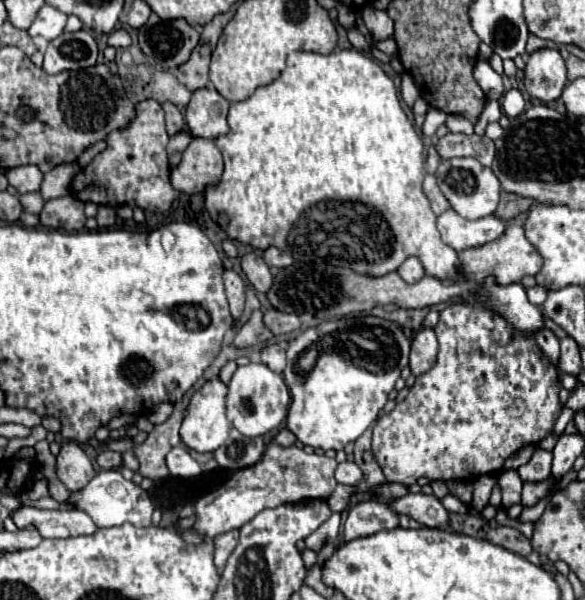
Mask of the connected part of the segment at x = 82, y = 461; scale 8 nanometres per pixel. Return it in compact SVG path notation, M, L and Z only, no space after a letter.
M69 441L61 445L61 453L57 455L57 477L69 491L81 491L93 477L93 465L79 443Z

